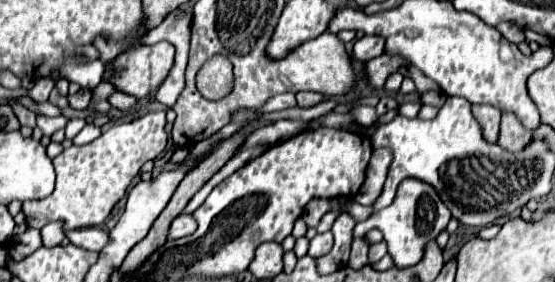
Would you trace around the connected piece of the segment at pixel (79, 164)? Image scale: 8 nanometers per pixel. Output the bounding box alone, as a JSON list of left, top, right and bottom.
[23,112,167,230]

